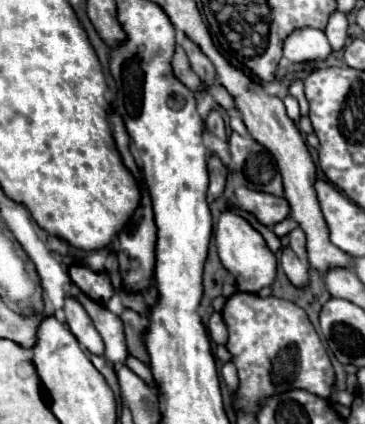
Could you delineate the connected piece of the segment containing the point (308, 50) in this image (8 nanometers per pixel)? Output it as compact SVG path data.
M302 27L294 29L282 45L284 57L300 63L300 61L320 61L326 59L332 53L332 47L326 39L324 31L318 31L314 27Z

